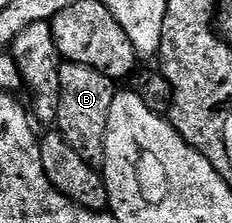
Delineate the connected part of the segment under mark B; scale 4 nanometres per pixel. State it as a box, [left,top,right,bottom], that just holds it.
[54,61,114,167]

